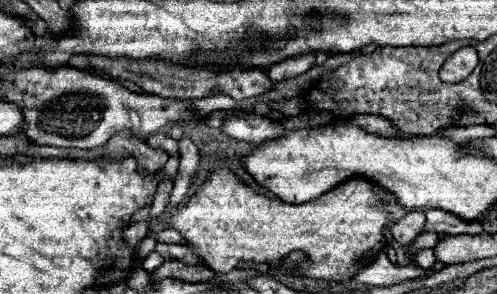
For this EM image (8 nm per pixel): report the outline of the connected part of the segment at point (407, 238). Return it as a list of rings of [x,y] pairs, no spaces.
[[[415,210],[415,212],[409,212],[405,214],[401,220],[397,220],[391,228],[389,228],[389,234],[393,236],[395,242],[399,242],[401,246],[407,246],[411,240],[417,238],[417,234],[421,232],[423,228],[423,220],[425,220],[425,214]]]

